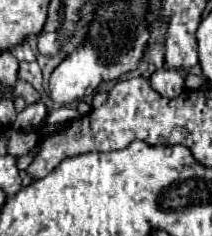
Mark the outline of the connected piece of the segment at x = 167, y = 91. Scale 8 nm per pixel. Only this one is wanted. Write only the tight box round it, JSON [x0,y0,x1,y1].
[149,68,185,98]

